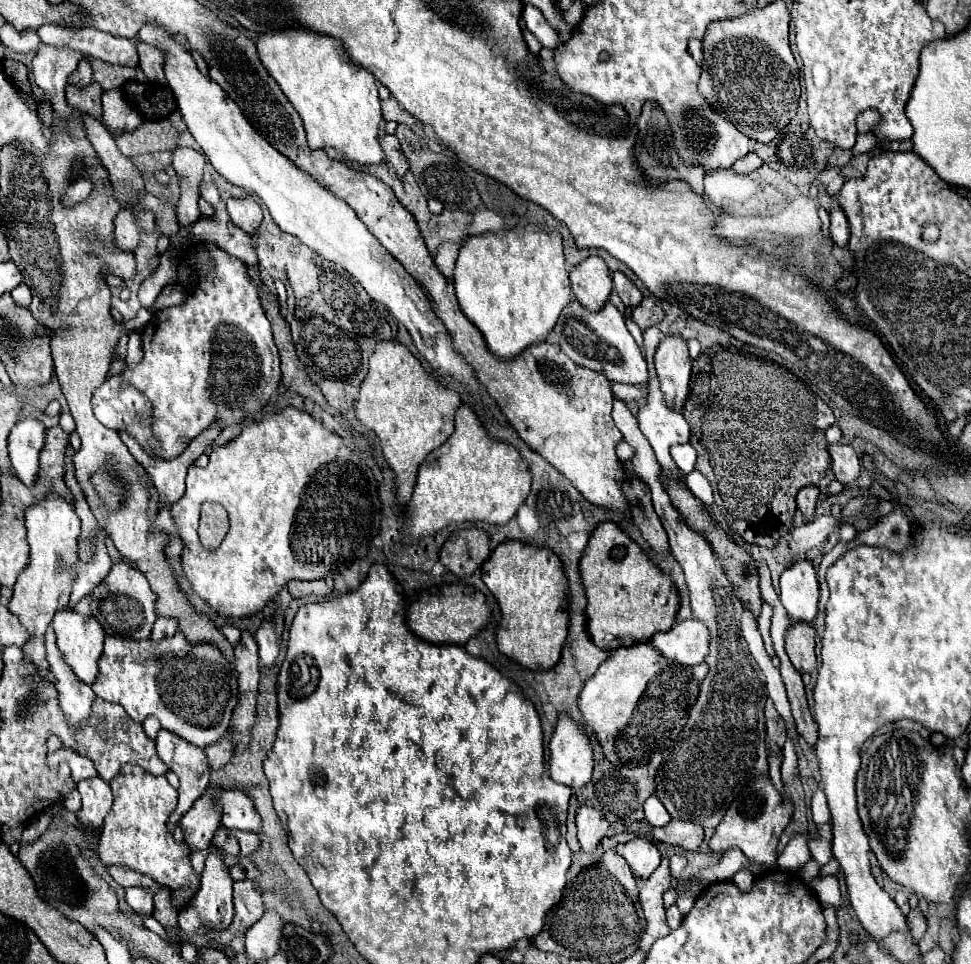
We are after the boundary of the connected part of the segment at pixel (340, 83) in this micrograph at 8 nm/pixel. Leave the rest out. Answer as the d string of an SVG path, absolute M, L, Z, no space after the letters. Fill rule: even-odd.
M288 28L262 34L256 48L264 68L300 114L312 150L332 146L358 164L386 160L378 142L382 112L376 78L352 62L342 40L306 28Z

